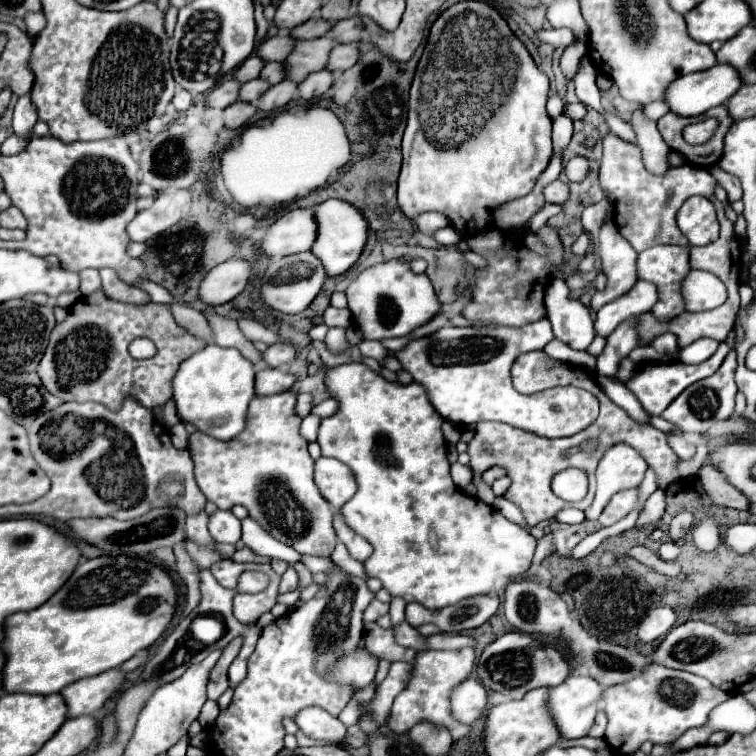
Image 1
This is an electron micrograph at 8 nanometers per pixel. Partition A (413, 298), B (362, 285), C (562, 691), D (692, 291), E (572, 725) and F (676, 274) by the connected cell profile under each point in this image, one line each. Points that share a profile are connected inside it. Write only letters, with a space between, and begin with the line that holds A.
A B
C E
D
F

